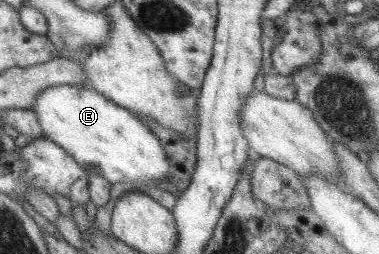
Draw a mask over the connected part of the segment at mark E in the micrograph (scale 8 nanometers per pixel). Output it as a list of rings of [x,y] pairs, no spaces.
[[[48,86],[44,88],[35,99],[32,111],[39,122],[39,128],[43,137],[54,142],[66,154],[75,160],[75,163],[83,168],[87,174],[93,172],[105,178],[109,185],[123,183],[134,184],[135,187],[150,185],[151,183],[163,183],[169,171],[169,162],[165,158],[165,152],[159,140],[147,125],[131,111],[117,106],[117,103],[107,100],[96,90],[84,86]]]

